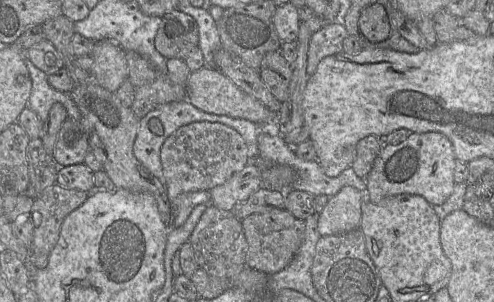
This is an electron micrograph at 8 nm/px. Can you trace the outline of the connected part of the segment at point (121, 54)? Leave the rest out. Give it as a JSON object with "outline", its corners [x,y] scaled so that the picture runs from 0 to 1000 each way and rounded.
{"outline":[[[204,132],[192,139],[180,185],[188,192],[182,228],[186,258],[209,291],[233,308],[259,255],[253,169],[229,136]]]}

